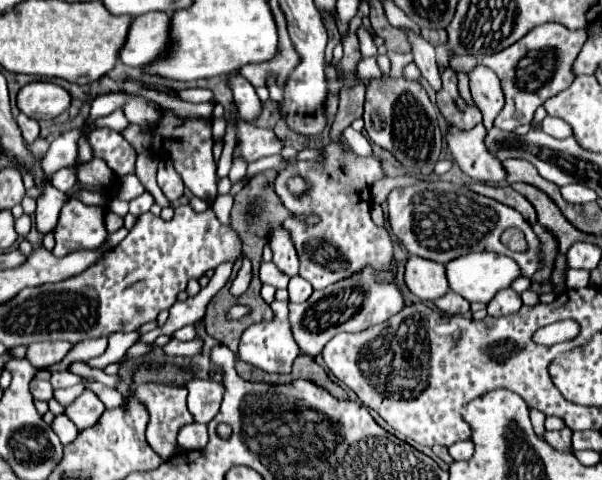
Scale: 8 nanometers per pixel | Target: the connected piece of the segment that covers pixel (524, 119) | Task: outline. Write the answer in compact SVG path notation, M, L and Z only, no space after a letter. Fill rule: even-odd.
M545 23L531 29L521 41L511 47L485 57L481 63L497 73L501 87L505 91L505 107L495 119L495 127L503 131L513 131L519 125L529 125L535 111L553 95L567 89L575 75L573 63L585 43L585 29L565 29L565 25Z

